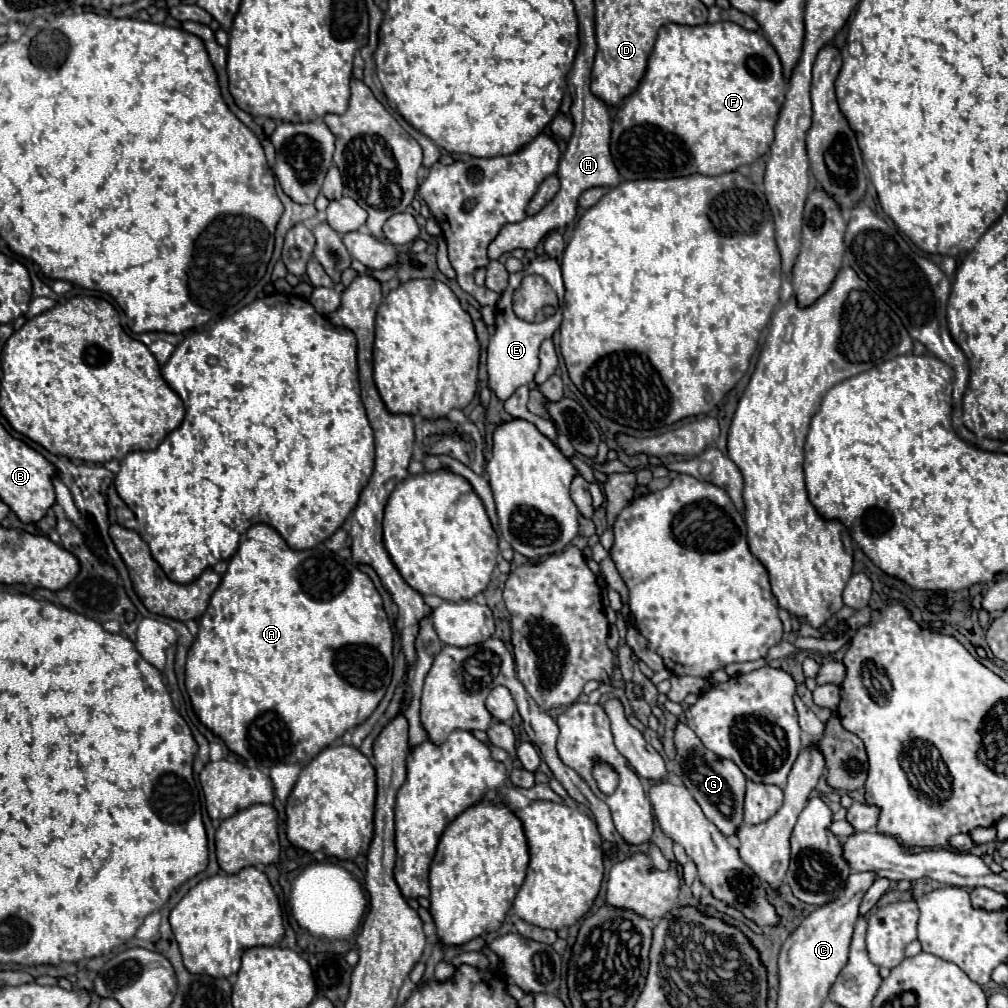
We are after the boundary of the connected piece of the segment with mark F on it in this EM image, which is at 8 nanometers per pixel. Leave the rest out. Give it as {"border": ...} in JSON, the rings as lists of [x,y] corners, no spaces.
{"border":[[[716,22],[716,24],[702,24],[702,26],[680,26],[680,24],[666,24],[658,32],[656,46],[650,54],[646,74],[634,94],[630,94],[622,106],[616,112],[614,124],[612,124],[612,158],[614,164],[624,180],[642,180],[642,178],[668,178],[668,176],[690,176],[692,172],[700,172],[706,176],[720,176],[720,172],[734,172],[744,164],[754,164],[758,158],[768,154],[770,144],[774,140],[774,124],[778,118],[778,112],[784,104],[784,92],[786,92],[786,78],[782,72],[780,58],[776,50],[770,46],[770,42],[758,34],[744,30],[742,26],[734,22]]]}

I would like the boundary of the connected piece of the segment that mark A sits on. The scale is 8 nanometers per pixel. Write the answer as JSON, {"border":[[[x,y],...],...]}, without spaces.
{"border":[[[254,524],[244,532],[244,536],[240,536],[238,552],[230,560],[220,586],[212,594],[212,600],[200,618],[198,636],[186,660],[186,692],[190,696],[198,720],[208,730],[212,730],[212,734],[222,738],[230,752],[242,756],[244,760],[252,760],[264,768],[272,768],[278,764],[306,766],[320,754],[320,750],[330,746],[330,742],[334,742],[336,738],[342,738],[344,732],[362,724],[376,710],[392,678],[392,662],[394,662],[392,642],[394,642],[394,632],[382,608],[382,598],[374,588],[372,580],[352,560],[340,558],[338,554],[326,550],[322,544],[302,552],[292,550],[272,526]]]}

